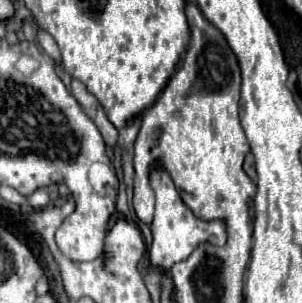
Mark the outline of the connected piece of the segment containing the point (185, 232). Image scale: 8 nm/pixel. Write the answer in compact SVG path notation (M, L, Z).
M158 168L152 170L152 188L156 194L156 212L154 212L154 222L150 226L152 230L152 248L150 248L150 260L158 270L170 270L172 264L188 258L192 254L192 250L198 246L198 242L212 242L216 246L224 246L226 244L226 226L220 220L212 220L212 222L204 222L200 218L196 218L192 214L192 210L188 210L188 206L184 206L184 202L180 200L180 196L176 194L176 186L172 182L172 178Z

